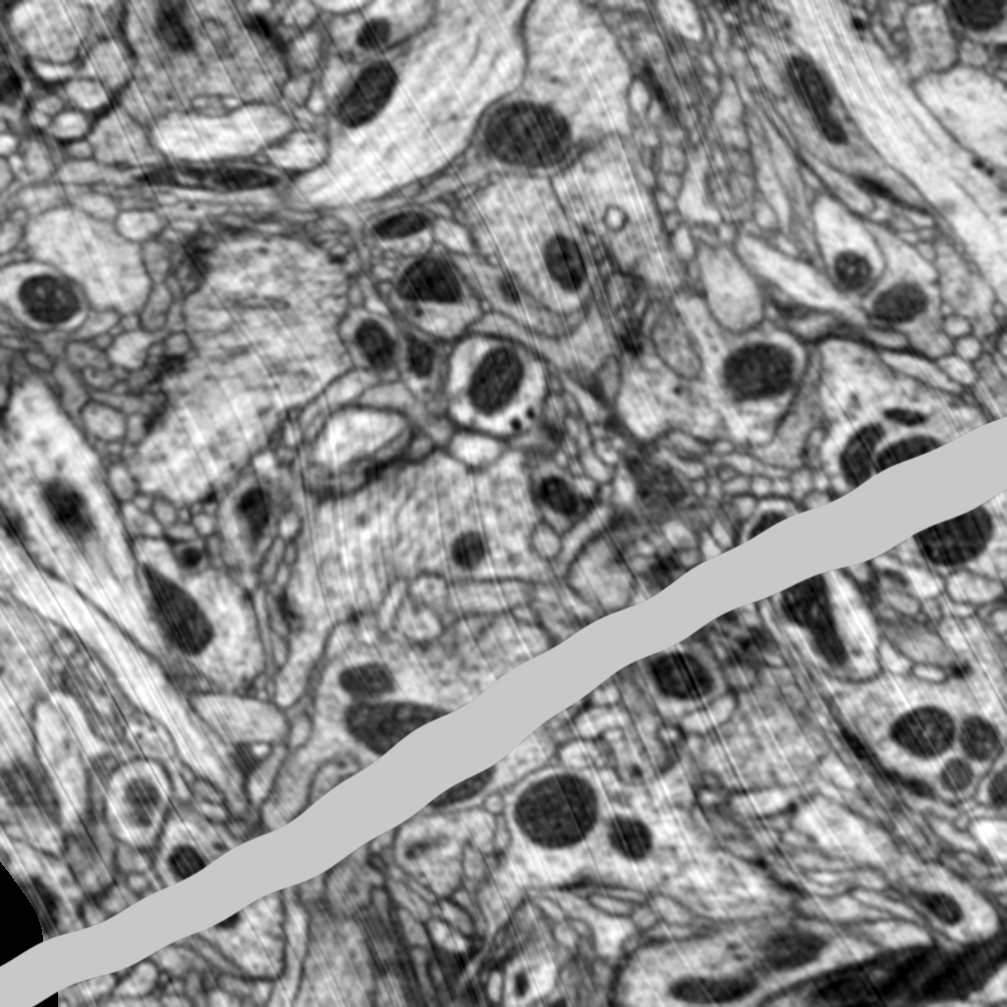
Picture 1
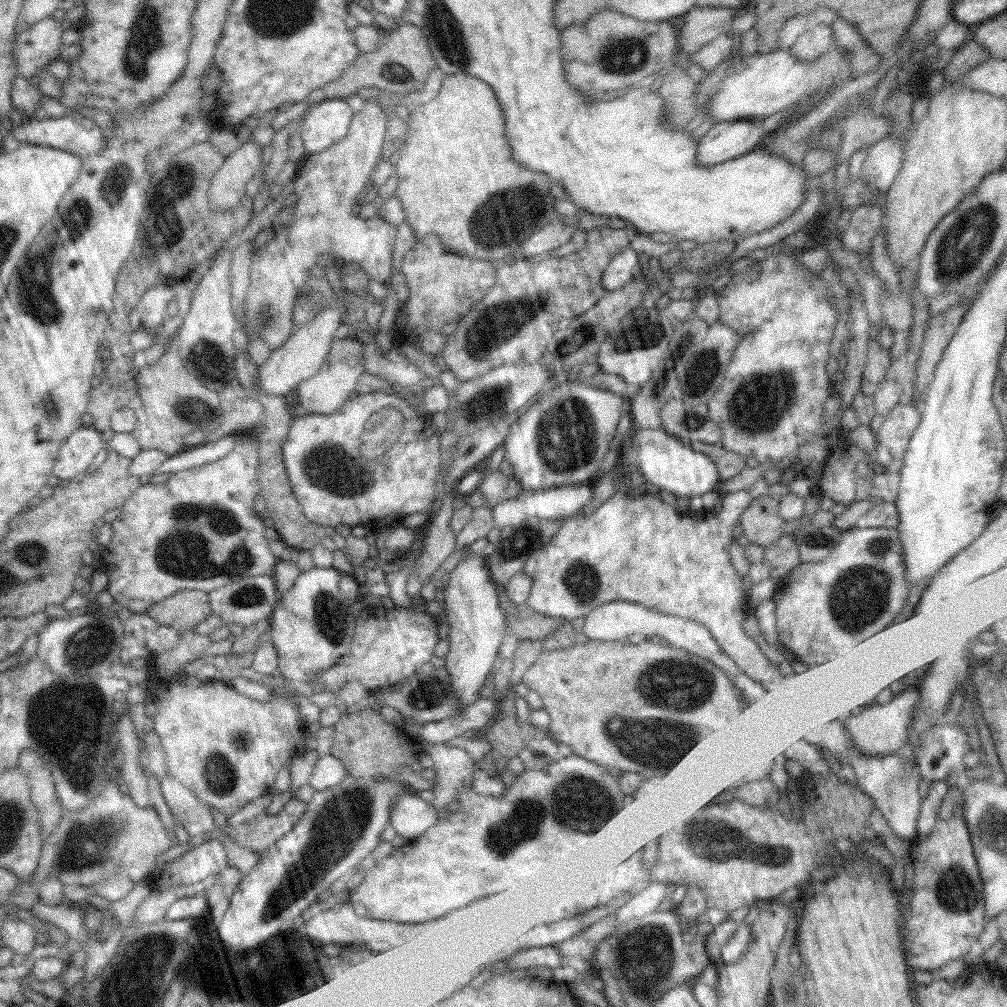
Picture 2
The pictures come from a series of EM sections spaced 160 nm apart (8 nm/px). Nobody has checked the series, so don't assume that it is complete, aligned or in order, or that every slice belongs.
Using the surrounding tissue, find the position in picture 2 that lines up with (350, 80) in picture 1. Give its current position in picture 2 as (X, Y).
(672, 87)

